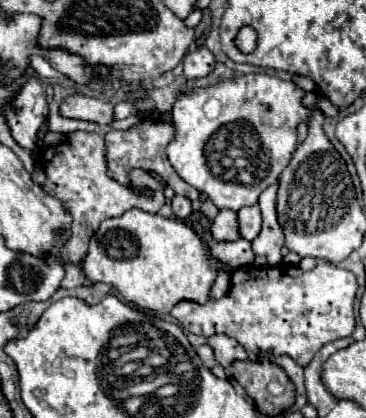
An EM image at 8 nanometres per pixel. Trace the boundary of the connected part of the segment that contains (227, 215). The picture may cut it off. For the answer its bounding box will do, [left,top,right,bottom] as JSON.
[211,209,239,241]

